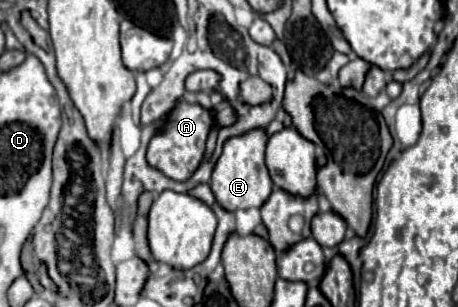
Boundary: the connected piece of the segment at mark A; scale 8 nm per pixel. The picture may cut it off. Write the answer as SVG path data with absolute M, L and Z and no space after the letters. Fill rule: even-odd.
M179 100L177 106L165 116L165 124L159 132L155 132L155 136L149 142L147 148L147 162L151 168L161 170L167 178L177 180L177 182L185 182L193 176L193 172L199 168L199 164L203 162L203 154L205 154L205 142L207 136L211 132L211 128L225 128L237 122L237 112L231 106L229 100L221 100L219 104L213 106L215 116L211 116L211 110L203 108L201 104L191 104L185 100Z

